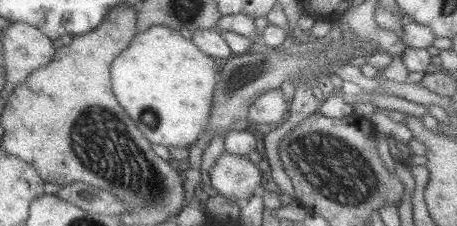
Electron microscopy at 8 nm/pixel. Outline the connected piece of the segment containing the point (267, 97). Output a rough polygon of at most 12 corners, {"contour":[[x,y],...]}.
{"contour":[[281,88],[255,99],[248,119],[275,124],[287,115],[287,98]]}

